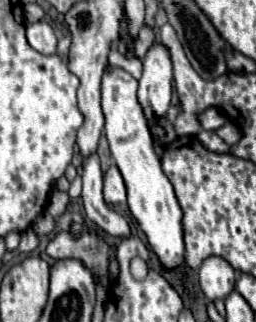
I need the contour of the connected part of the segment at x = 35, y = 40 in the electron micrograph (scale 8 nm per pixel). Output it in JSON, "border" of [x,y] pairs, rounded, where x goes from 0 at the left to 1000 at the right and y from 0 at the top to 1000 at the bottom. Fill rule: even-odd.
{"border":[[[176,65],[105,78],[105,127],[137,158],[152,158],[168,171],[223,165],[223,115],[215,115],[199,78]]]}

